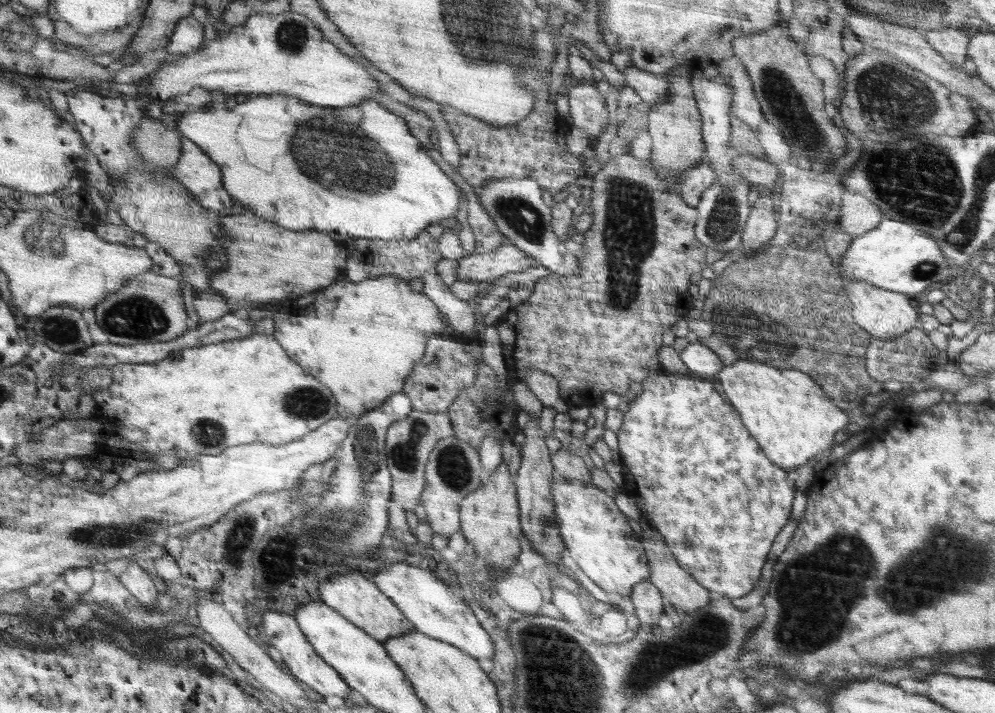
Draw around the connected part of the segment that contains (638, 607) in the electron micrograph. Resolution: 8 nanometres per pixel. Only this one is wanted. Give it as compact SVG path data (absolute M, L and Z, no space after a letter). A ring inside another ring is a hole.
M649 581L640 582L630 599L635 608L636 618L642 626L656 627L666 605L658 588L655 588Z

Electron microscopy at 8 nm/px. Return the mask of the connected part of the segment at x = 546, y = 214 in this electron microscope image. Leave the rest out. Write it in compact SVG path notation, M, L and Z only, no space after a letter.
M492 178L480 190L474 190L478 195L480 205L488 211L498 231L504 233L507 242L520 247L526 256L530 256L539 265L549 268L552 273L562 276L578 276L580 274L579 258L570 253L563 240L552 230L551 208L542 200L542 188L532 178L516 180L514 178Z

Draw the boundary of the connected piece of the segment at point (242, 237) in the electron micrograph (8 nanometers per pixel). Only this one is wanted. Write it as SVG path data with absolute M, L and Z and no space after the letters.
M254 214L226 215L222 225L226 236L220 239L230 250L232 264L228 272L222 272L216 280L212 280L212 288L218 294L224 292L230 298L232 308L254 308L258 304L272 304L282 298L298 298L302 292L306 295L312 290L323 290L334 284L336 278L347 270L346 250L324 232L308 230L304 234L298 230L286 230Z

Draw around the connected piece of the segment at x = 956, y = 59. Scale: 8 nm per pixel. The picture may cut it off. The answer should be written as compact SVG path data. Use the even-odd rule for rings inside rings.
M938 28L925 35L928 44L954 67L962 67L966 60L969 38L962 30Z

